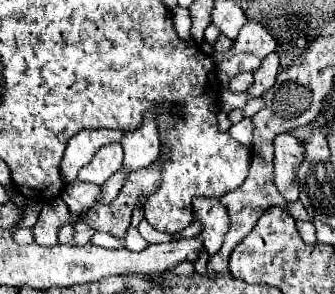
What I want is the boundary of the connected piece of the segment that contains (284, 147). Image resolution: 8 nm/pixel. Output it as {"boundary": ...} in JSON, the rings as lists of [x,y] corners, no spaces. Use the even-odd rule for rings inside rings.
{"boundary":[[[289,133],[277,135],[275,137],[275,185],[279,189],[279,193],[287,199],[287,201],[297,201],[299,199],[299,187],[297,187],[297,167],[301,165],[301,141],[295,139]]]}

